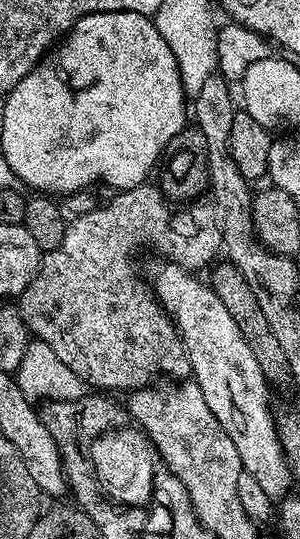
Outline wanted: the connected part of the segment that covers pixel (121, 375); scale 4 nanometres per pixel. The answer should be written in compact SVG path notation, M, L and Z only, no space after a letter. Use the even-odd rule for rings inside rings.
M153 183L138 184L134 188L121 189L111 195L107 204L71 219L66 225L64 242L42 257L42 265L32 282L17 297L16 311L26 323L31 337L48 342L56 350L60 362L72 366L76 374L86 381L91 389L111 388L118 392L121 388L133 390L147 387L163 372L166 378L186 378L190 376L190 363L178 325L169 312L158 303L151 285L138 277L134 265L134 248L147 244L158 251L159 257L171 260L182 268L191 270L209 269L219 259L223 251L222 221L213 203L190 202L179 212L173 212L171 201L162 194L161 188Z

